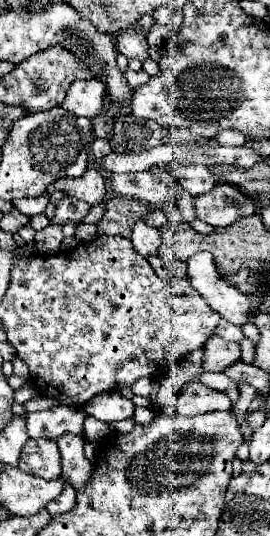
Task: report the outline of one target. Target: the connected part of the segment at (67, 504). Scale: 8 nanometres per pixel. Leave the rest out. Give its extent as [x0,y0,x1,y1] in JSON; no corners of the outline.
[45,482,75,514]

